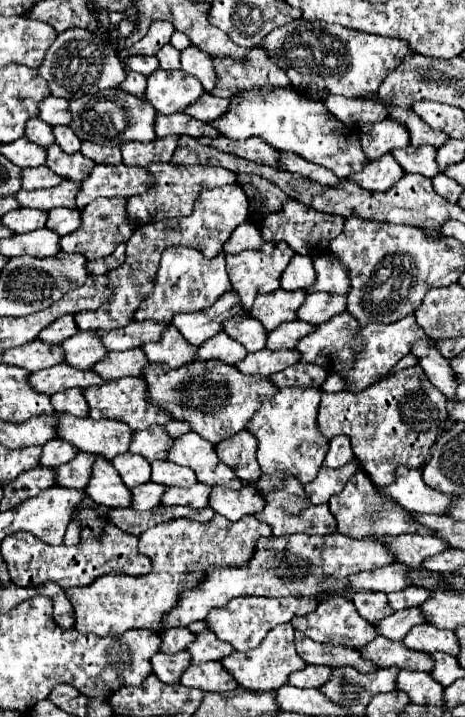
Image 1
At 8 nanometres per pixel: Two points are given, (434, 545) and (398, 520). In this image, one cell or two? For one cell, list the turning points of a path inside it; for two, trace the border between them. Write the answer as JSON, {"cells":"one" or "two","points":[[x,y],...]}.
{"cells":"two","points":[[368,538],[370,536],[398,537],[399,535],[413,533],[423,534],[424,536],[432,536],[433,533]]}

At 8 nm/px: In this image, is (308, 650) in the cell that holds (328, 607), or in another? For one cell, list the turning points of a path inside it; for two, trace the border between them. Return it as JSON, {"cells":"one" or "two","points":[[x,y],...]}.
{"cells":"two","points":[[294,632],[300,631],[301,633],[304,633],[307,637],[309,637],[309,639],[319,642],[320,644],[336,645],[359,650]]}

